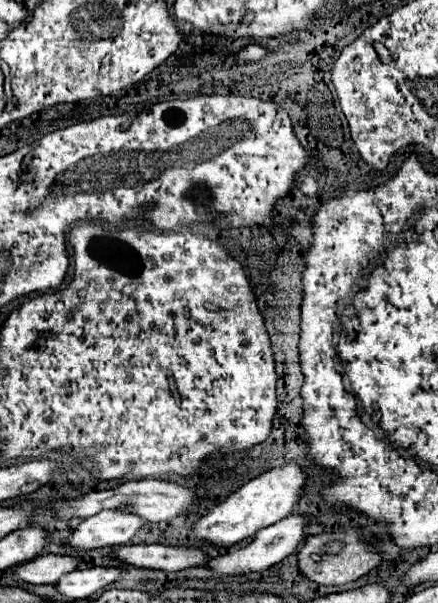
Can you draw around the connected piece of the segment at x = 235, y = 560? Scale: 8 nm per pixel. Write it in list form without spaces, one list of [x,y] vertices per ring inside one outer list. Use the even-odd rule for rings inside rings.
[[[291,514],[287,518],[283,518],[281,522],[257,532],[257,536],[251,540],[249,546],[237,550],[237,552],[229,552],[227,556],[219,556],[219,558],[213,558],[209,562],[211,568],[217,570],[217,574],[249,574],[249,572],[261,572],[265,570],[267,566],[273,566],[277,562],[281,562],[283,558],[291,556],[291,554],[297,554],[299,546],[303,544],[305,540],[305,530],[307,526],[311,524],[311,518],[309,516],[301,516],[301,514]]]

